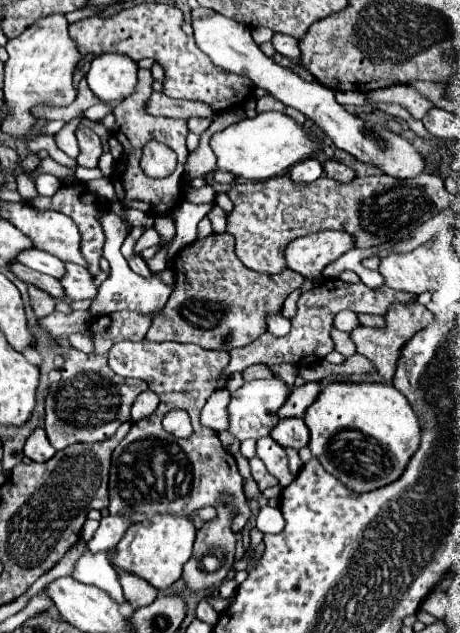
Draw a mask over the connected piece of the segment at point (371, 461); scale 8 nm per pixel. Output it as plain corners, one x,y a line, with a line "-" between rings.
329,382
303,416
309,428
309,448
321,466
355,492
369,492
399,478
411,454
419,448
419,420
407,398
391,384
381,382

